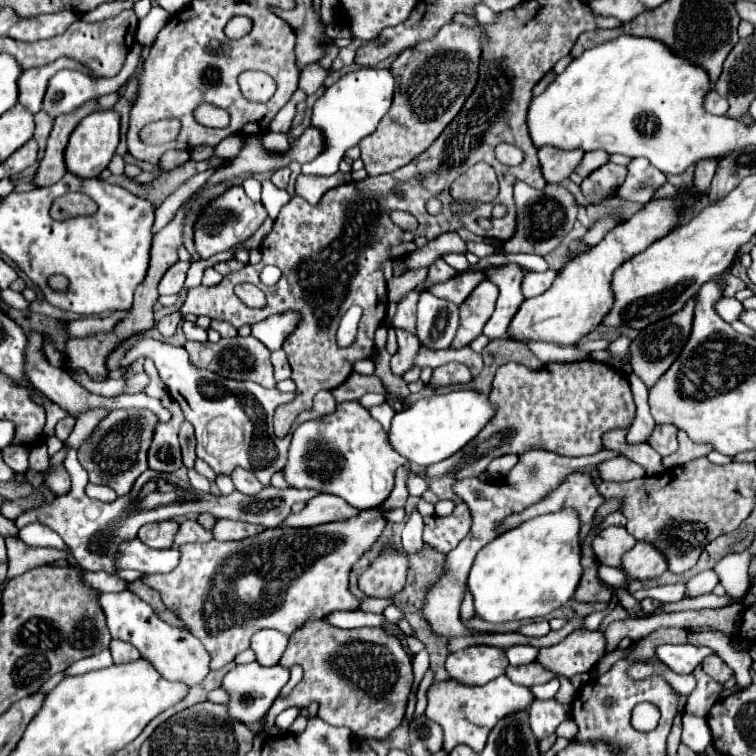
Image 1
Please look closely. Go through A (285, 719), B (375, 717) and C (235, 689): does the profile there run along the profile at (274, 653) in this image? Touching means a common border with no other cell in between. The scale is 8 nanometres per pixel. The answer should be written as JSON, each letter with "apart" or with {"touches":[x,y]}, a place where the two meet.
{"A":"apart","B":{"touches":[284,650]},"C":{"touches":[265,665]}}

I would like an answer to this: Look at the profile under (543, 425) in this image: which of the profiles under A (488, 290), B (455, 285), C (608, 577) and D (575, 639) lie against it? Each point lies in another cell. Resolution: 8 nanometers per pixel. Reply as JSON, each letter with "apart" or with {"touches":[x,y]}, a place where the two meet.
{"A":"apart","B":"apart","C":"apart","D":"apart"}

